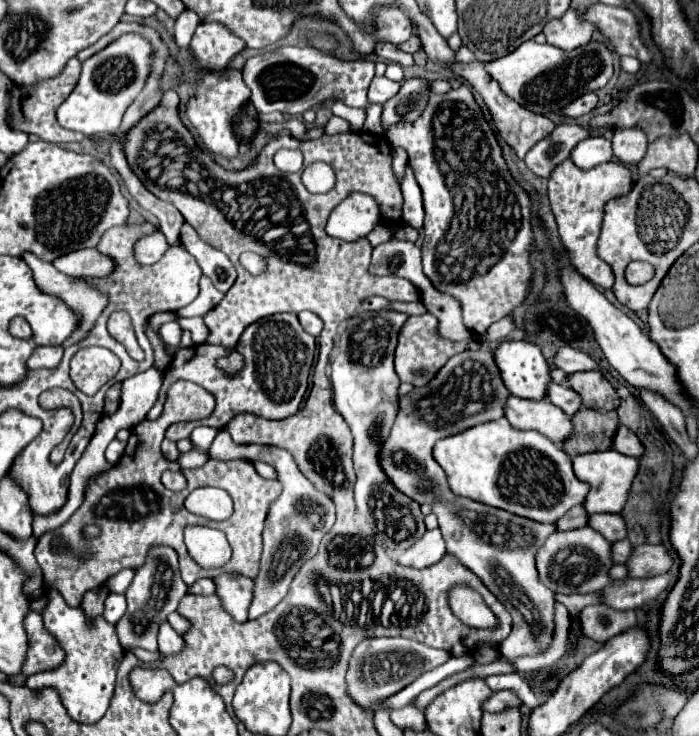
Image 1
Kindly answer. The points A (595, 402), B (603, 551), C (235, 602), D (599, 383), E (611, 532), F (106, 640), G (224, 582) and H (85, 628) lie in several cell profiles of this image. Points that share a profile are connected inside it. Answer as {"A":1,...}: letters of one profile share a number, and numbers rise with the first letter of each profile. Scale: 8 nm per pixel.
{"A":1,"B":2,"C":3,"D":1,"E":4,"F":5,"G":3,"H":5}

